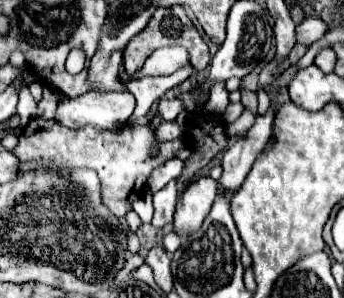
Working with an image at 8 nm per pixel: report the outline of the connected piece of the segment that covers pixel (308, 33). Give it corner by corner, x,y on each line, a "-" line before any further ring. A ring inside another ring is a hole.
306,17
300,25
296,27
296,39
298,43
309,47
314,42
322,38
322,35
328,31
326,23
318,17

